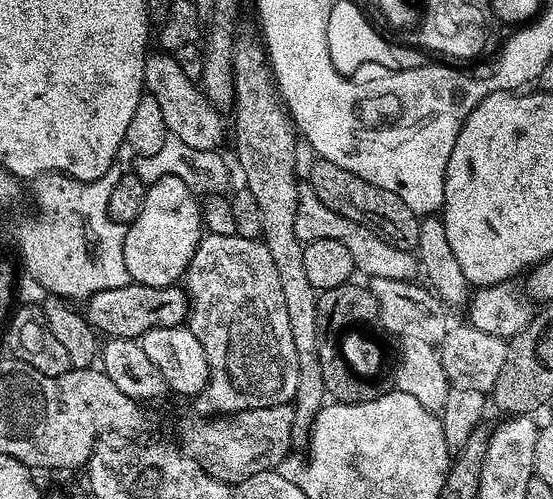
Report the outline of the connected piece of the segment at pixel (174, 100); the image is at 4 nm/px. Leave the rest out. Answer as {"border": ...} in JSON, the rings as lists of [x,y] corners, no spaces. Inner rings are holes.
{"border":[[[153,50],[146,55],[143,66],[145,92],[159,102],[163,122],[169,134],[175,135],[180,141],[196,148],[196,150],[216,152],[221,148],[221,139],[226,139],[227,126],[221,122],[222,113],[216,112],[211,102],[201,91],[198,81],[187,78],[183,70],[179,70],[176,55],[164,50]],[[157,51],[157,52],[156,52]]]}

